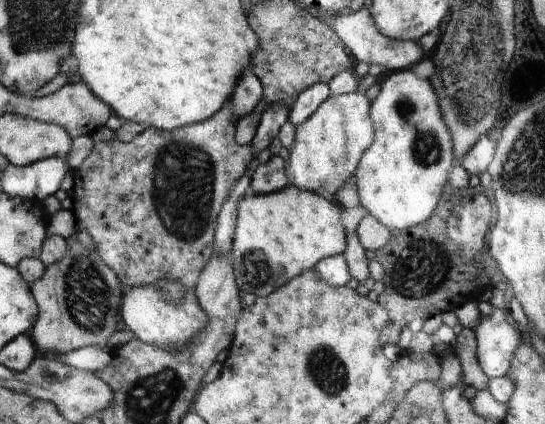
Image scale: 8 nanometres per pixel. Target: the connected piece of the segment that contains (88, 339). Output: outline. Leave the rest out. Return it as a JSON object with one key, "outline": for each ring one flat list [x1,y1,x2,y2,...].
{"outline":[[73,234,66,238,66,245,68,253,59,262,48,266,43,276,30,286,39,308,37,322,30,333,31,340,34,342,38,354,59,359,82,347,97,346,97,348,108,349,107,340,117,330,117,316,120,316,124,295,120,290,115,272,101,260,95,244,93,244,93,248,87,249]]}

